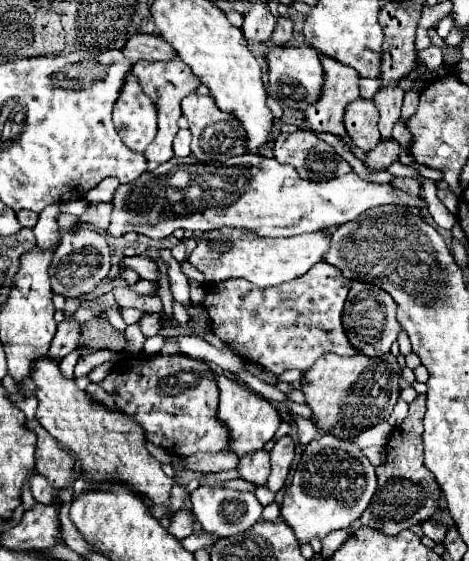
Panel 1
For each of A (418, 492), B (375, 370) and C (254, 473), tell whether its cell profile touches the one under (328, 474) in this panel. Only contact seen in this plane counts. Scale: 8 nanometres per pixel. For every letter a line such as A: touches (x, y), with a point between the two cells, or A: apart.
A: touches (372, 495)
B: touches (336, 436)
C: apart

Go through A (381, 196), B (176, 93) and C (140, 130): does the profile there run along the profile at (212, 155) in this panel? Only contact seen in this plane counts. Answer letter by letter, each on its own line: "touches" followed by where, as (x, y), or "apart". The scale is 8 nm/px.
A: touches (215, 163)
B: touches (182, 99)
C: apart

